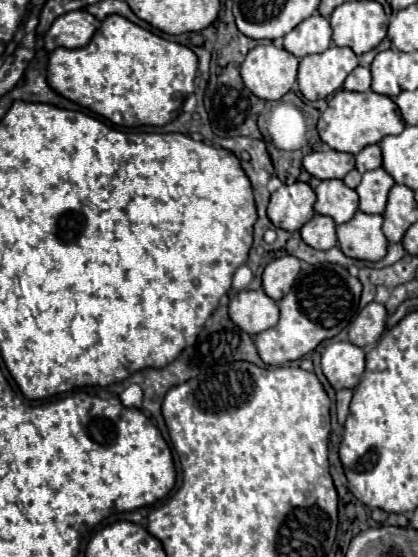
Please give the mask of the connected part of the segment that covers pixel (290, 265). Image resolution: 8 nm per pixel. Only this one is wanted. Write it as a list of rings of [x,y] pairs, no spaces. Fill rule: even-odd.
[[[284,255],[278,257],[274,261],[270,261],[262,273],[262,289],[264,293],[274,299],[280,301],[292,287],[296,275],[300,271],[300,261],[292,255]]]

